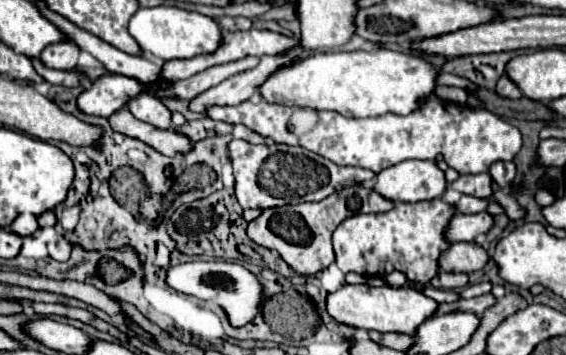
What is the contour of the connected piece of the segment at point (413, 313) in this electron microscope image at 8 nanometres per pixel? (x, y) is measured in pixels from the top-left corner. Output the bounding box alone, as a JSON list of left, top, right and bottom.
[326,285,438,335]

